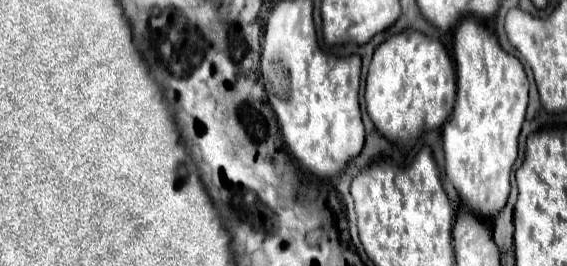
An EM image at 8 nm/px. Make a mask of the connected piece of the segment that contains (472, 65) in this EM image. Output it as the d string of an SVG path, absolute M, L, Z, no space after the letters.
M463 20L455 30L455 68L457 68L457 100L449 120L443 126L445 178L453 184L461 202L483 218L495 218L509 198L509 176L517 158L517 138L525 120L529 80L517 58L507 54L497 38L477 20Z

